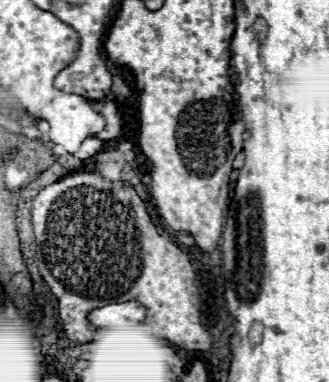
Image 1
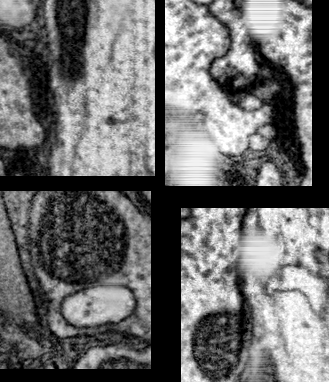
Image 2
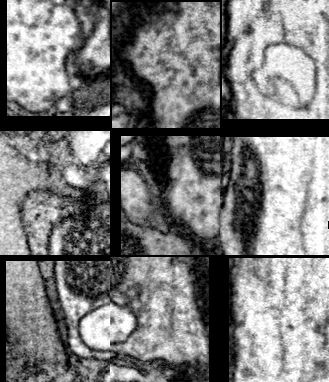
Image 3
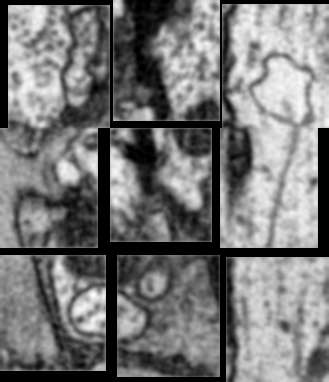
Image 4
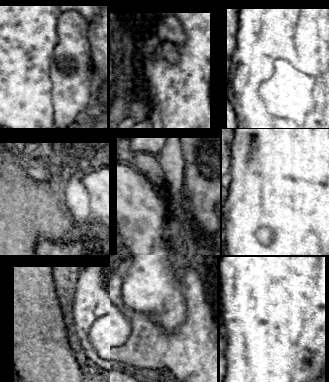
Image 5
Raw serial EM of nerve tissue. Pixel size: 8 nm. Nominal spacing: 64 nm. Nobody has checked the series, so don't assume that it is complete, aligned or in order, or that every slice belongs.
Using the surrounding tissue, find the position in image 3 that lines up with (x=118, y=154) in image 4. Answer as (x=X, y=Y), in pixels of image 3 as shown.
(x=136, y=176)

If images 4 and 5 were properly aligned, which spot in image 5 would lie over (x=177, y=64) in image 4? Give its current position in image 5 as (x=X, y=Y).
(x=164, y=83)

